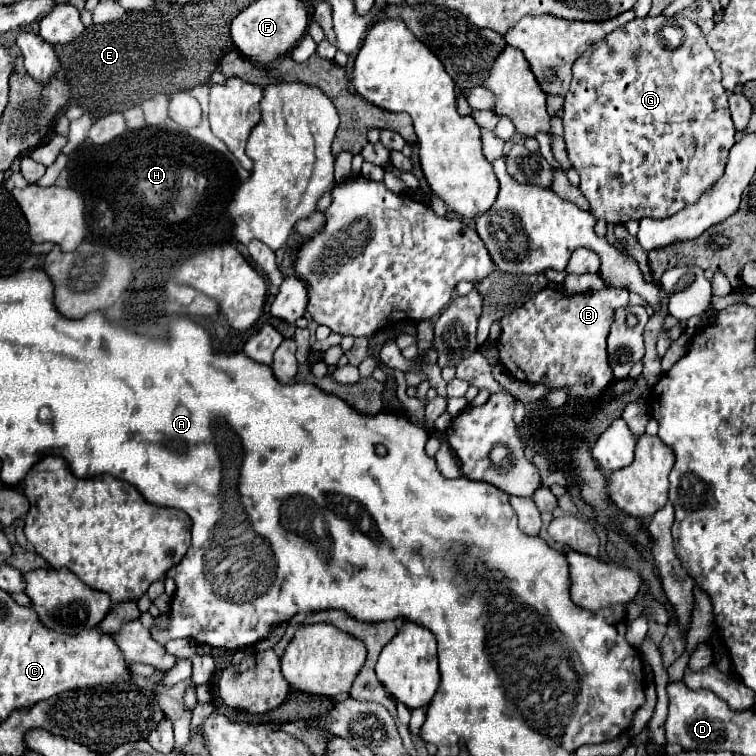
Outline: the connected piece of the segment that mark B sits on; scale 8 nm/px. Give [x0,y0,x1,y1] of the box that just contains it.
[498,287,628,403]

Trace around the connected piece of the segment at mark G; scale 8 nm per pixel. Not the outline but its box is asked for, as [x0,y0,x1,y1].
[546,15,734,223]

